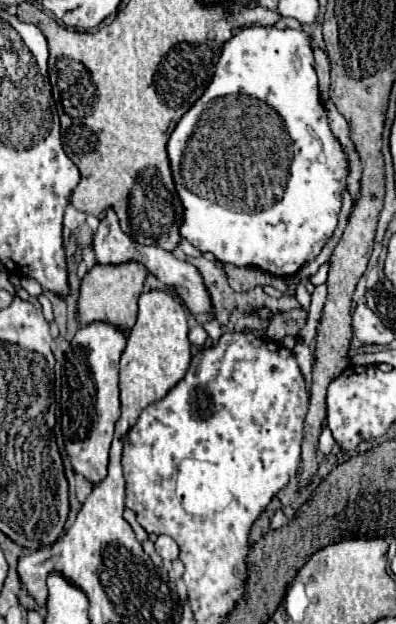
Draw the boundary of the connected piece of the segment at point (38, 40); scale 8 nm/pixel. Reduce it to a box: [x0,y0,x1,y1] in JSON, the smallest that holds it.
[20,23,49,83]

